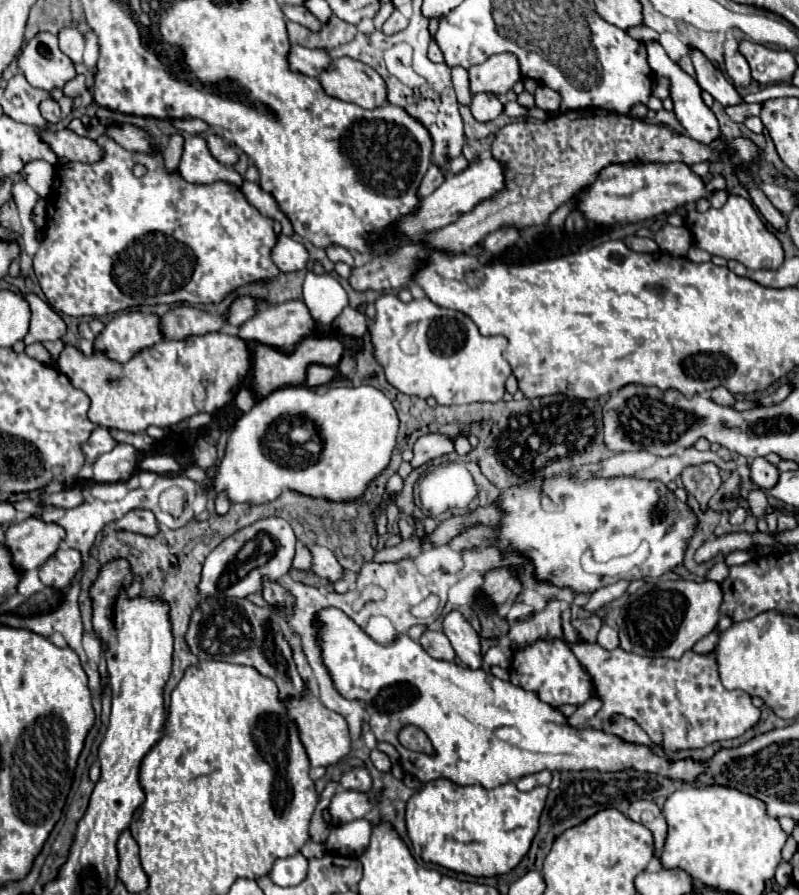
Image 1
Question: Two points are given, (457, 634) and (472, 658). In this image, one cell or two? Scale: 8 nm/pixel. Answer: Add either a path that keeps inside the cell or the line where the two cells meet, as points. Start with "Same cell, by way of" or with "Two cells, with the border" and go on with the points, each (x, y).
Same cell, by way of (459, 647)

